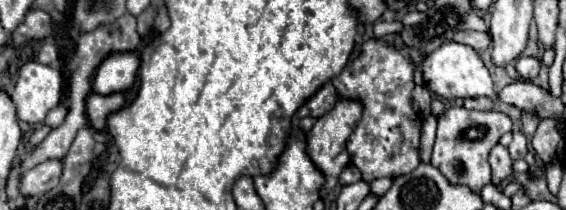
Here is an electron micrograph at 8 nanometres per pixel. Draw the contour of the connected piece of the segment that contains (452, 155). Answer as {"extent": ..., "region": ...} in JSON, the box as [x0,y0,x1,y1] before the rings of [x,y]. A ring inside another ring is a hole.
{"extent":[432,106,512,190],"region":[[[452,106],[442,116],[438,116],[438,130],[436,130],[436,142],[432,152],[432,166],[436,166],[452,184],[466,184],[472,190],[480,190],[484,184],[490,182],[490,164],[488,154],[498,144],[500,136],[512,130],[512,120],[508,114],[498,110],[466,110],[464,106]],[[484,126],[486,134],[482,140],[470,140],[466,138],[470,128]]]}

